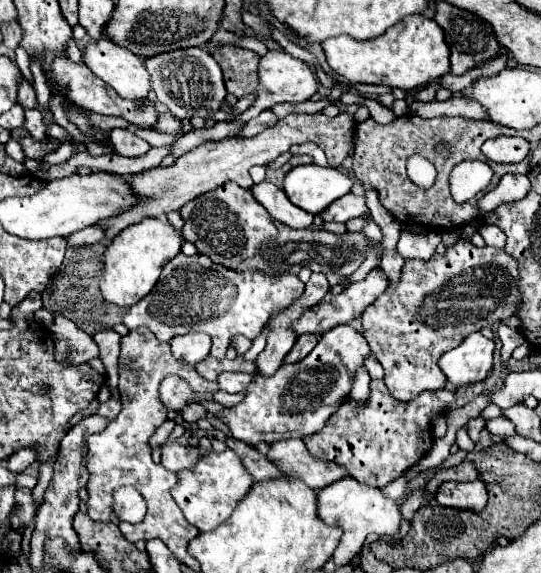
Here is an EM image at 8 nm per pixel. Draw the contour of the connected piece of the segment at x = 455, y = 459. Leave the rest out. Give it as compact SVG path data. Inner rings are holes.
M457 451L455 455L449 455L439 467L437 467L437 471L443 471L443 469L451 469L451 467L457 467L457 465L461 465L463 463L463 459L465 459L465 455L467 455L467 451Z

